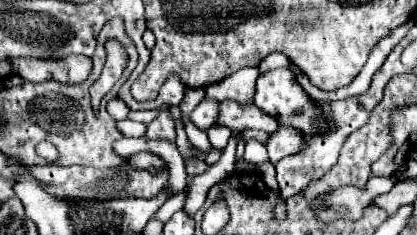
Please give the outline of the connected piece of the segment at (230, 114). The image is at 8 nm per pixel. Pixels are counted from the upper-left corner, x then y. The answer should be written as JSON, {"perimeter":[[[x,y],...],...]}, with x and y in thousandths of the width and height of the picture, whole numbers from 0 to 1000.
{"perimeter":[[[554,421],[525,438],[520,523],[544,532],[554,549],[573,549],[573,557],[626,549],[626,557],[655,566],[671,545],[657,498],[626,481],[612,447],[578,447]]]}

